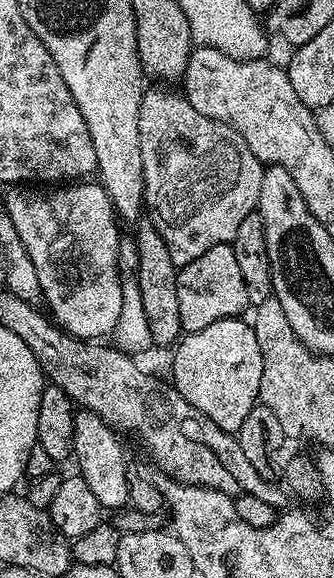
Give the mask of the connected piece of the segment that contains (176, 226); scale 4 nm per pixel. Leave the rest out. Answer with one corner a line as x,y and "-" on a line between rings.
171,88
163,89
167,90
144,89
143,99
141,100
141,116
137,120
137,128
141,132
143,200
146,217
151,219
156,231
161,234
161,239
165,240
165,245
172,257
173,264
177,268
181,268
185,264
197,260
197,256
201,256
201,252
209,252
209,248
214,246
226,246
235,239
237,227
240,226
241,220
245,220
245,216
256,213
259,197
261,196
261,180
263,179
265,166
264,163
257,160
257,156
253,156
253,152
249,152
249,144
245,144
243,137
229,124
218,122
209,116
201,116
201,112
197,112
197,108
193,108
193,104
189,104
189,100
182,93
176,92
174,94

